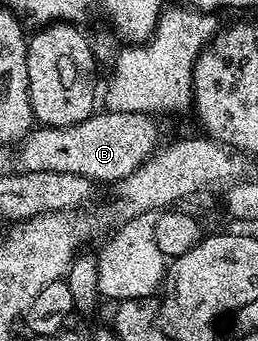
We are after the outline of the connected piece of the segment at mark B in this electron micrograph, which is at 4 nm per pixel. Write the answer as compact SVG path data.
M95 111L91 117L73 126L32 128L18 146L18 168L25 172L73 172L79 176L88 177L89 180L96 183L102 183L102 181L118 183L129 175L133 175L133 171L137 171L137 167L141 167L141 163L145 163L150 159L152 153L156 152L157 146L160 144L160 142L158 143L159 129L151 122L154 120L145 113L102 112Z

